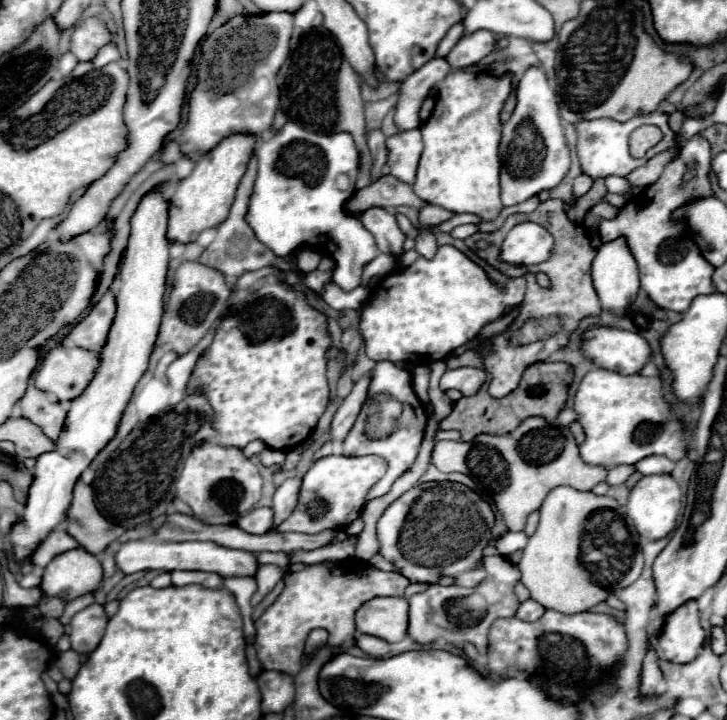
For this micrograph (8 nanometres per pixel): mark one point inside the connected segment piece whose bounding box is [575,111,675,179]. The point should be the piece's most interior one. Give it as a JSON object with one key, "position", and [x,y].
{"position":[603,145]}

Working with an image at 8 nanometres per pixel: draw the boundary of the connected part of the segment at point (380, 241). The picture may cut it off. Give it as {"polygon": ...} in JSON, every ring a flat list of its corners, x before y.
{"polygon":[[369,207,359,215,365,229,375,237,375,243,381,253,401,255,405,233,397,227,395,215,383,207]]}

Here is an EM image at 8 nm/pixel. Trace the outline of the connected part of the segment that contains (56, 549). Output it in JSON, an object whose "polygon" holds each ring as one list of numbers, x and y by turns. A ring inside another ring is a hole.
{"polygon":[[59,525,57,529,53,529,47,539,35,549,35,553,31,555,31,561,33,565,37,567,47,567,57,555,65,553,65,551,71,551,71,549,79,549,79,543,67,535,65,531,65,525]]}

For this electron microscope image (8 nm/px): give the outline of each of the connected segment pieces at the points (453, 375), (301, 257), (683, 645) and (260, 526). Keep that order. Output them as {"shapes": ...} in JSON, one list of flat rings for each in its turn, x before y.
{"shapes":[[[461,367,461,369,453,369,447,371,441,377,441,389,457,389,463,395,475,395,477,389,483,385,485,381,485,371,483,369,471,369,471,367]],[[305,249,303,253,297,255,297,267,299,267,303,273,305,273,305,271,315,271,317,265,319,265,319,259,321,259,319,253,315,253,315,251,311,251,311,249]],[[689,601,669,615,655,645,663,659,673,663,689,663,697,657,703,641,705,631,699,625,697,601]],[[263,507,263,509,253,509,249,511,247,515,243,515,241,519,237,519,237,527,243,529,245,533,251,533,251,535,263,535,271,529,271,523,273,523,273,511,269,507]]]}

